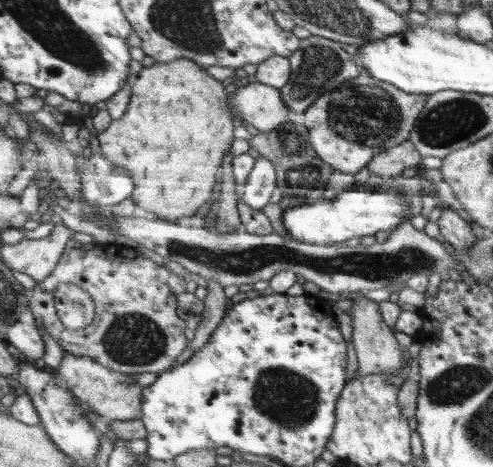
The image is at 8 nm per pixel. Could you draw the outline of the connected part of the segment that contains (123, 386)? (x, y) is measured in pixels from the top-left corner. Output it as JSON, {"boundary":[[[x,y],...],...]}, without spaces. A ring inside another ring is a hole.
{"boundary":[[[64,351],[64,357],[58,368],[53,370],[58,379],[73,395],[94,410],[100,417],[108,421],[134,420],[143,417],[143,392],[145,390],[137,383],[136,375],[122,374],[103,363],[96,362],[89,356],[80,356]]]}

